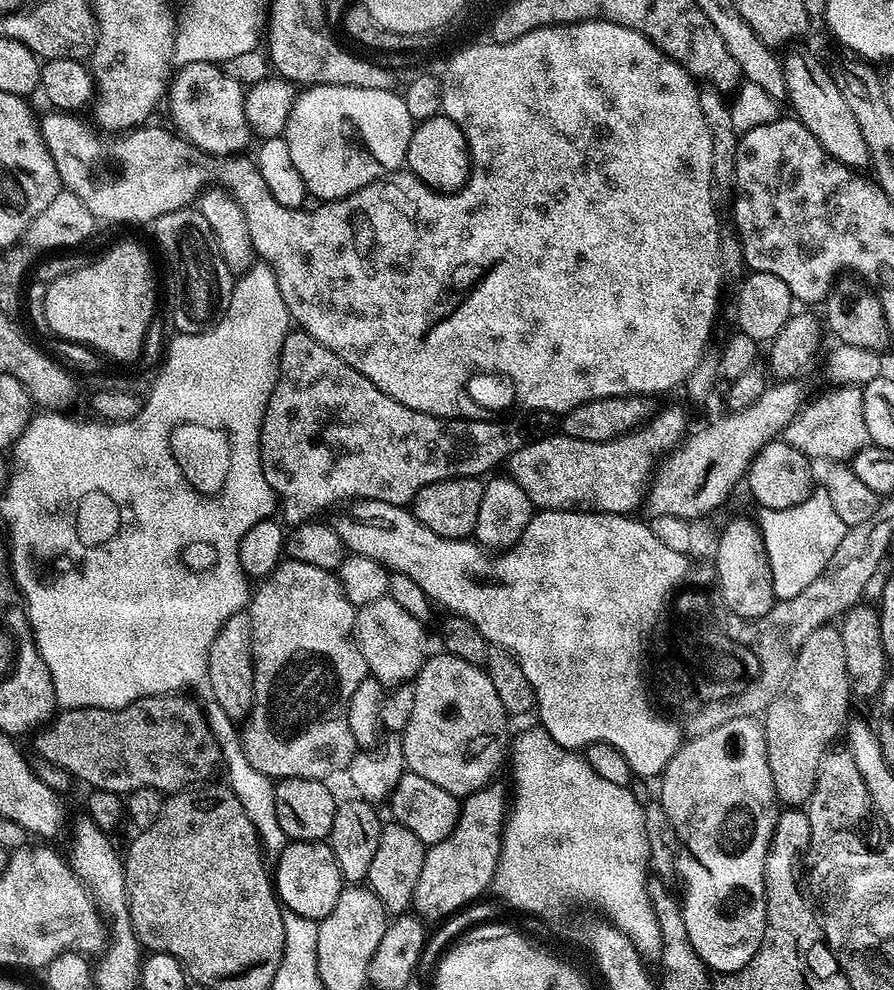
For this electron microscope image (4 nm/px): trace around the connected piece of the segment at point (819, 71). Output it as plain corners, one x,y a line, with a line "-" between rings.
792,46
787,49
788,53
782,56
784,67
784,80
787,88
787,103
792,103
795,119
802,122
802,126
806,126
806,130
810,130
810,134
814,134
814,138
818,138
818,142
827,150
838,162
847,165
853,170
864,170
869,167
870,157
868,155
868,147
862,138
862,130
858,130
858,121
855,120
850,106
846,106
846,98
842,98
842,94
836,85
836,79
833,78
831,71
815,56
812,52
803,52
802,49
796,48
800,46

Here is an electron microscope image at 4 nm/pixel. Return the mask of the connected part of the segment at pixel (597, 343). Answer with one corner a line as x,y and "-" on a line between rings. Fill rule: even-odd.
583,20
580,24
558,24
546,28
536,28
530,34
526,34
514,42
507,42
505,45
495,45
492,48
475,48
458,57
449,55
446,62
448,65
444,68
444,76
442,75
440,85
440,107
443,115
449,116
464,132
464,137
468,139
468,152
472,156
472,175
469,176
468,183
458,192
451,194
434,192
423,184
414,173
407,170
397,170
385,176
380,176
366,186
362,186
354,194
347,196
345,200
320,202
315,205
317,208
313,212
308,212
309,210
304,208
287,208
278,202
274,202
274,194
270,194
270,190
266,190
266,182
262,182
262,174
256,169
255,159
248,157
247,160
247,155
237,154
221,163
224,165
220,168
221,182
219,183
242,208
242,213
249,223
250,238
253,239
256,255
276,275
278,290
282,290
282,302
286,302
289,317
295,323
297,320
300,323
297,325
303,331
310,333
318,342
322,342
322,346
334,350
334,354
338,354
338,358
342,358
342,362
354,366
363,376
370,378
370,382
374,382
374,386
378,386
378,390
390,394
390,398
394,398
394,402
402,402
402,406
410,406
410,410
418,410
422,414
430,414
431,416
455,417
457,415
458,400
460,396
462,398
462,393
467,389
468,380
471,379
473,373
479,372
500,373
505,375
506,378
510,378
516,391
516,400
520,404
521,402
524,403
525,409
557,414
565,414
571,408
590,400
606,399
609,396
641,396
651,394
650,392
668,392
671,388
678,387
679,384
681,387
687,381
690,370
699,362
706,350
706,340
716,314
716,298
720,292
719,279
722,278
720,256
718,255
718,242
720,241
722,225
720,225
719,218
716,217
716,204
712,201
712,192
714,193
712,167
710,166
712,143
710,142
710,130
706,126
706,118
702,118
701,89
698,87
697,81
693,80
691,74
682,65
674,62
658,46
651,44
645,36
630,30
626,26
611,24
609,20
-
454,308
456,308
456,342
452,342
452,346
450,346
450,338
448,338
448,350
452,348
452,352
446,352
446,356
442,356
440,362
424,366
420,362
422,352
418,350
422,346
420,344
422,334
442,314
444,316
442,316
440,324
448,322
448,316

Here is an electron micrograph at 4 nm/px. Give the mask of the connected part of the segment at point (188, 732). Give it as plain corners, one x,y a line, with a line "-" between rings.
165,694
163,696
147,696
141,700
136,700
133,704
128,704
124,708
66,708
63,709
51,721
48,727
35,737
36,749
35,751
42,758
46,758
50,762
54,762
58,766
62,766
68,771
77,781
85,780
89,785
89,789
97,792
118,792
127,794
133,792
135,788
152,788
161,794
175,794
185,791
189,786
199,785
201,782
208,782
212,775
216,772
216,767
221,767
221,755
219,742
212,733
212,728
208,724
208,717
205,709
200,709
200,704
196,700
191,700
190,697
184,696
188,694

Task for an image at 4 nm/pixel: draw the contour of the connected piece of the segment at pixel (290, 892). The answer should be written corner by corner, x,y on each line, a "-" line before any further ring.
294,840
289,842
279,859
274,862
274,890
285,909
302,918
317,922
324,920
338,902
338,894
346,886
340,873
332,847
318,840

